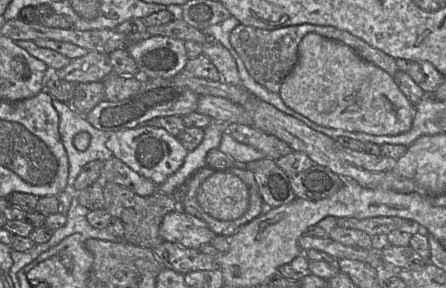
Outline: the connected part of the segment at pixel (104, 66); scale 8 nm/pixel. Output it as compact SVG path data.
M88 51L86 55L71 60L66 67L52 72L63 80L79 84L103 81L113 72L113 67L109 54Z

